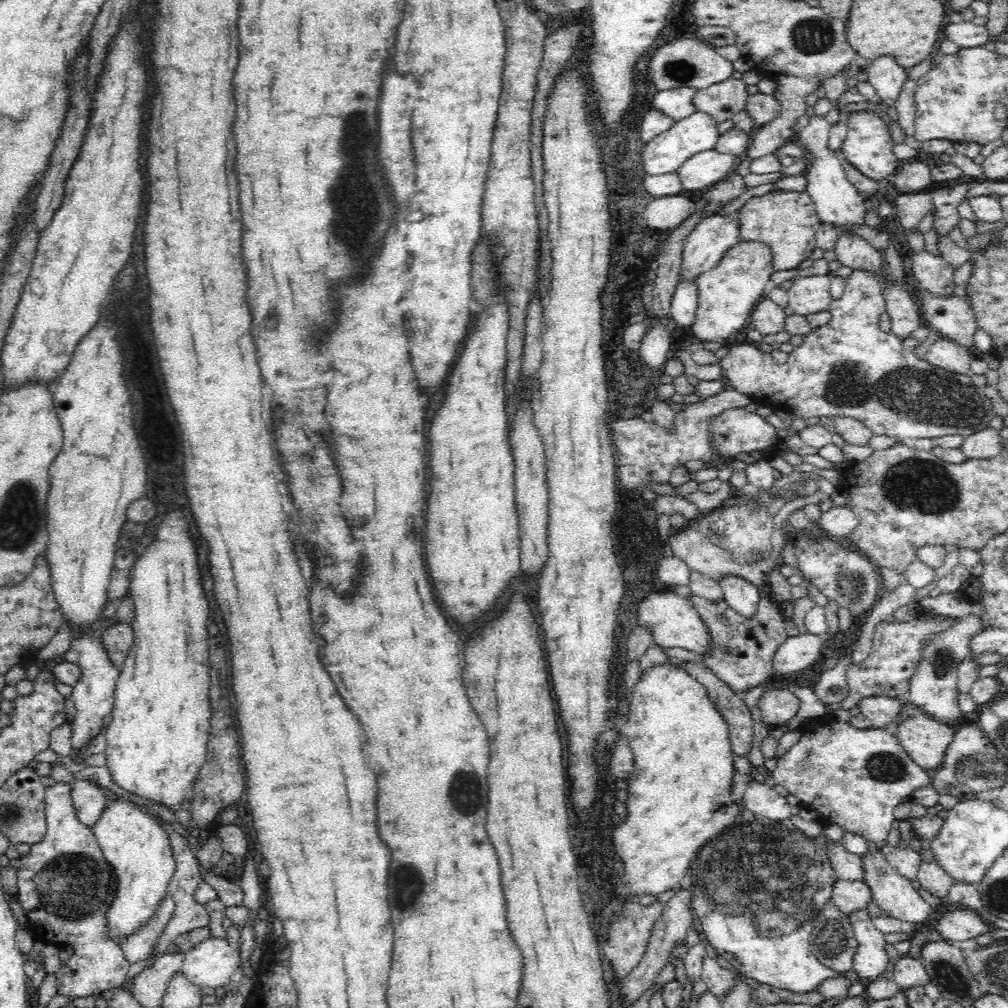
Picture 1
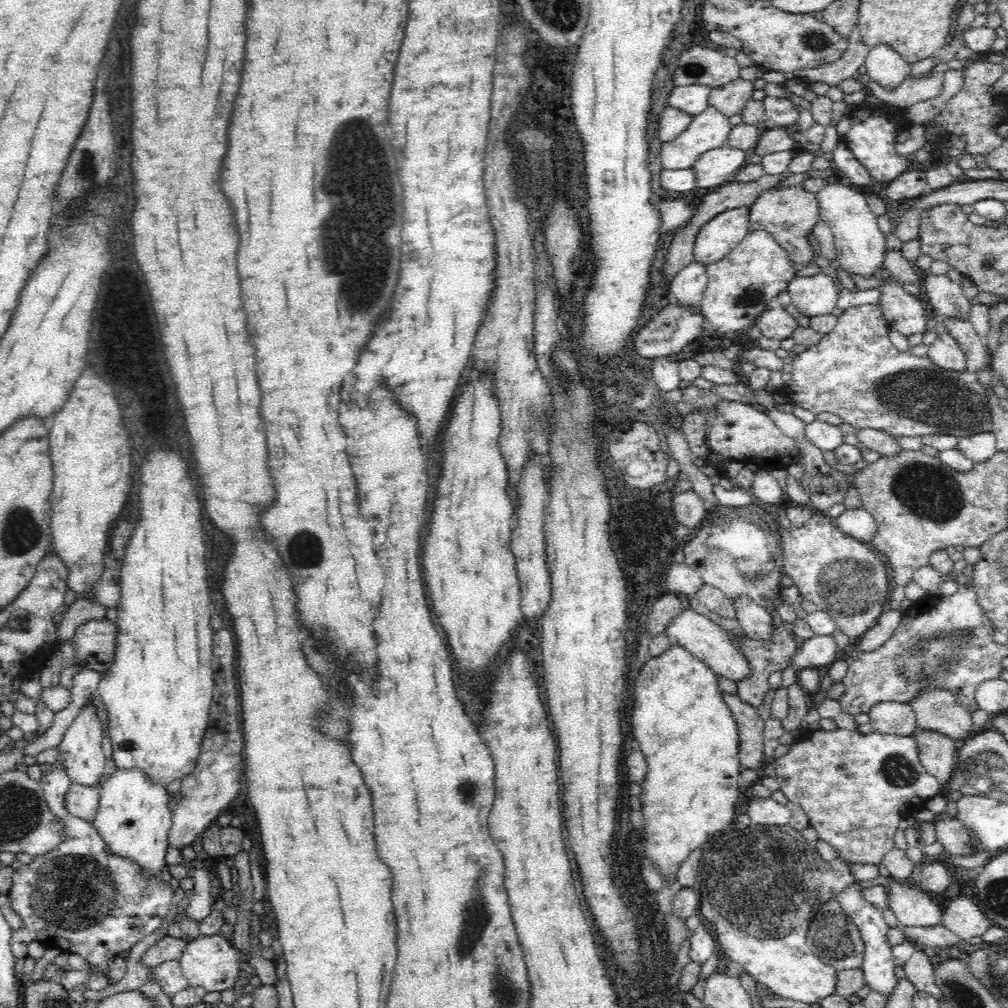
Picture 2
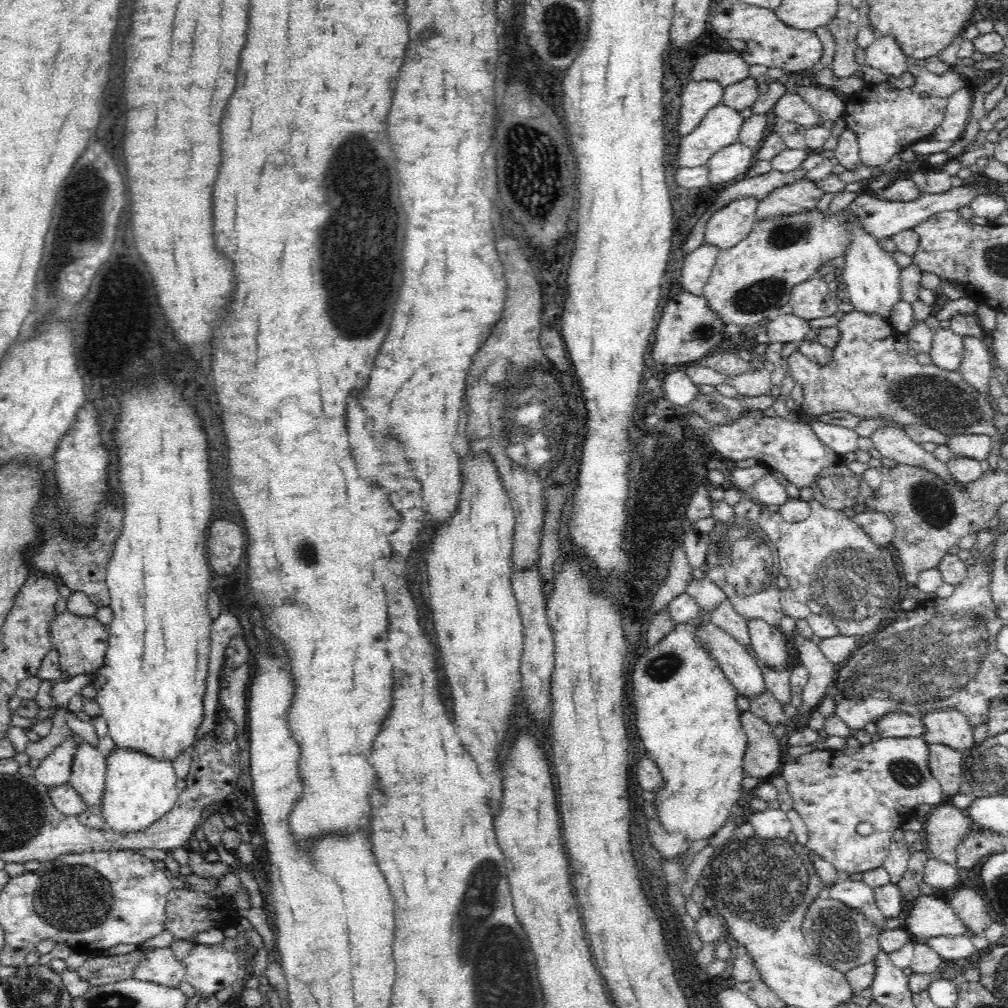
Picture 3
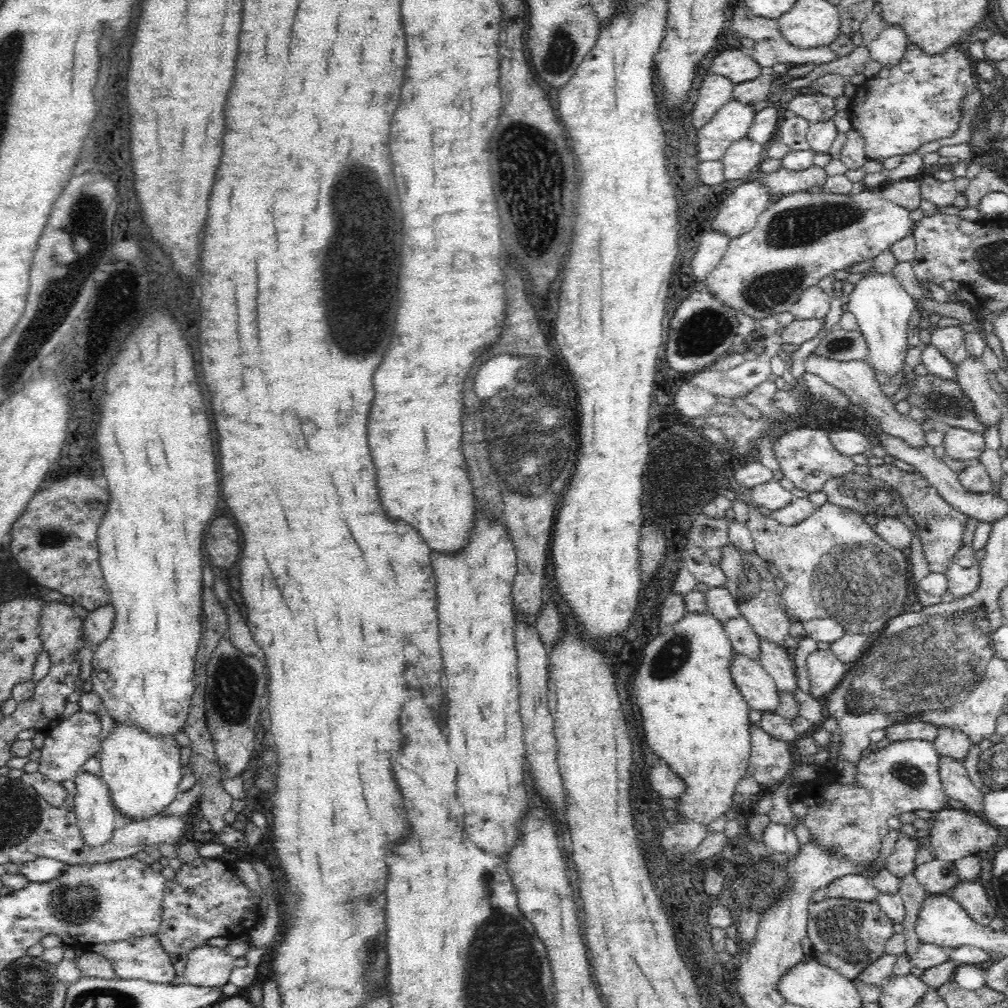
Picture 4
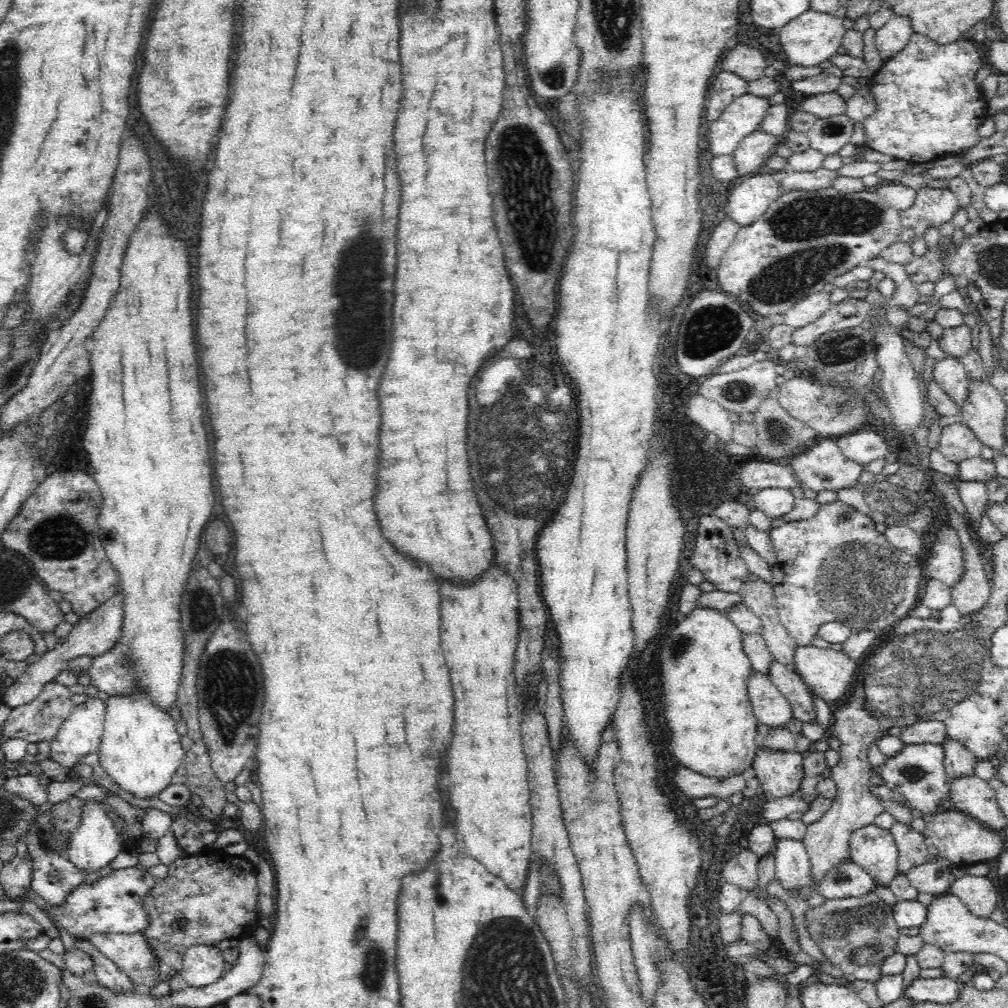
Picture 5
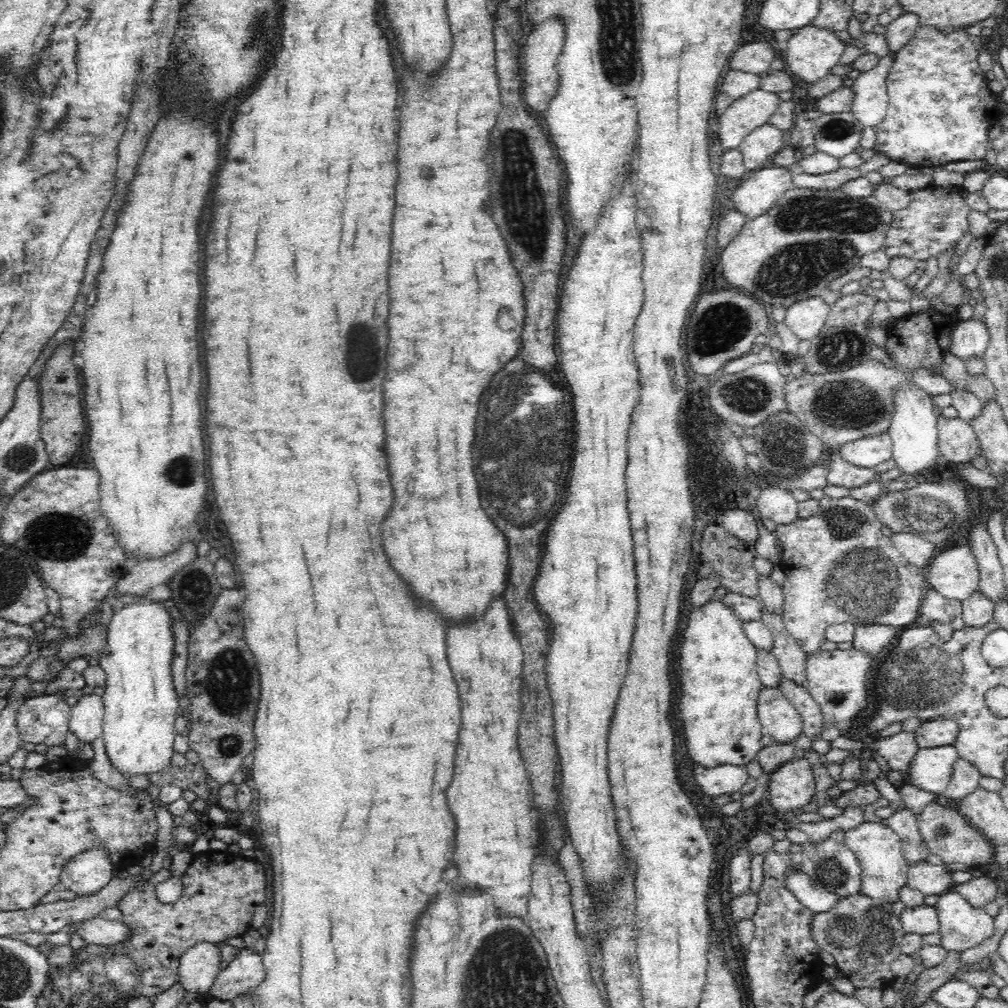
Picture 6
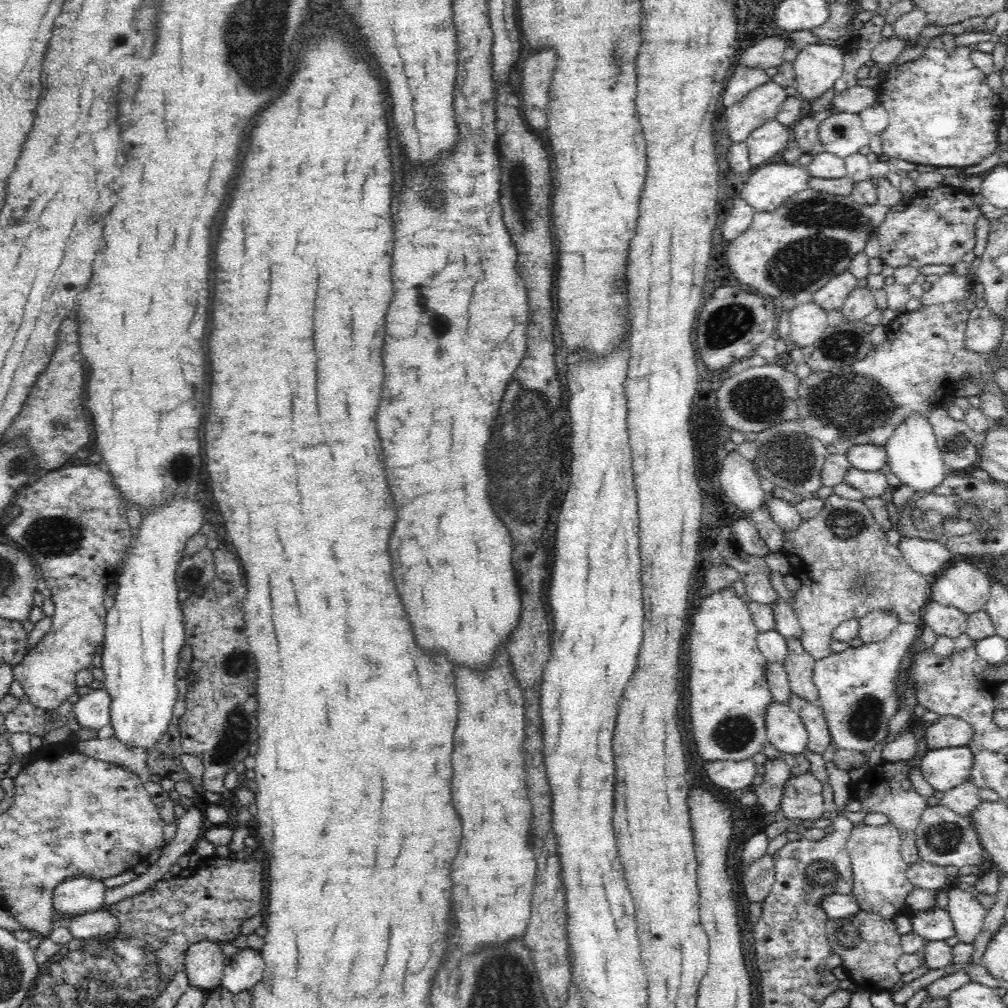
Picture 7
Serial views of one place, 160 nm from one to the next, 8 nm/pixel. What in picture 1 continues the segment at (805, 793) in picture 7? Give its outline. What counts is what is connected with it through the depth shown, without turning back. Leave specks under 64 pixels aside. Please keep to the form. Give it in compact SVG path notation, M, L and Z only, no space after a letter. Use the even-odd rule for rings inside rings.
M678 662L707 688L707 694L718 707L719 713L726 718L730 731L732 752L736 756L746 757L751 748L754 721L744 703L743 696L730 689L720 678L714 675L704 663Z

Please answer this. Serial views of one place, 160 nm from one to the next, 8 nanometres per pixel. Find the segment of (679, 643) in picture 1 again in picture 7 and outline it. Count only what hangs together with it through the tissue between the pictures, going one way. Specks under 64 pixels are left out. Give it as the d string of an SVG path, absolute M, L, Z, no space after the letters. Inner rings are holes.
M771 700L766 722L767 740L784 754L800 754L807 748L808 731L800 715L788 704Z

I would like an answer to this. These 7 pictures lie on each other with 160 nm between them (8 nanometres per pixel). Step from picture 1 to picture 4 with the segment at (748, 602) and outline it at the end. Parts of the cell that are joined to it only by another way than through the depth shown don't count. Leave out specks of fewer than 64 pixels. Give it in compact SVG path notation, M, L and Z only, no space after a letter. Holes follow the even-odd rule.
M760 637L760 654L757 659L775 681L779 691L786 690L793 693L798 688L795 663L786 647L769 644Z

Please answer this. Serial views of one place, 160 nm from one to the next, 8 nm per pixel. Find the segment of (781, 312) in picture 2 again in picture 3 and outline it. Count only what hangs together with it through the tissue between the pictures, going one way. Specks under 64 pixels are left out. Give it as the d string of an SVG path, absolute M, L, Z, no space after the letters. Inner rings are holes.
M794 313L780 314L775 320L766 320L767 335L770 343L800 344L808 336L811 326L808 321Z

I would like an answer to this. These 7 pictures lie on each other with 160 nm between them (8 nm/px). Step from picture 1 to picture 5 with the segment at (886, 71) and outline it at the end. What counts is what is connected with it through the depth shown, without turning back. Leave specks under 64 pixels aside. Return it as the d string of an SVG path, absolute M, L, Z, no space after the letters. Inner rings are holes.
M894 15L876 31L876 48L880 58L887 61L900 52L910 40L913 28L907 16Z

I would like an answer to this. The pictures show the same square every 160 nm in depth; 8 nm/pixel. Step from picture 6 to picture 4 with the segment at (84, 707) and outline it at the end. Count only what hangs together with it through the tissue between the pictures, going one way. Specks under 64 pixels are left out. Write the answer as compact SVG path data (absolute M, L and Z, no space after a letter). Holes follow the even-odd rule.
M78 712L63 718L58 726L45 734L45 741L41 748L39 771L54 782L64 783L64 780L74 779L82 770L81 767L100 748L100 716L89 712Z

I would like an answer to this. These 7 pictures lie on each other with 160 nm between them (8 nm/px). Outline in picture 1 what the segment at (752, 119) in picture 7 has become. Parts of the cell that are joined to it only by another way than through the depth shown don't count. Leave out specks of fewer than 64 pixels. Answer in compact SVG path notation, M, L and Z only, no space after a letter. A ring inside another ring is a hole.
M694 111L689 118L676 121L670 130L666 130L642 148L642 168L649 175L670 174L676 172L694 154L712 150L719 141L718 124L710 114Z

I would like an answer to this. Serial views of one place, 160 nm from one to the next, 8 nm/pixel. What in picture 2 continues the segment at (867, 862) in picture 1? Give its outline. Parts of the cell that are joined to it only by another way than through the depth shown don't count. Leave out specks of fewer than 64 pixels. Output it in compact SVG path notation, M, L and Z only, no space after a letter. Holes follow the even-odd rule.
M892 882L886 885L889 909L896 916L896 920L904 926L934 926L943 922L943 909L927 892L919 888L910 888L902 883Z

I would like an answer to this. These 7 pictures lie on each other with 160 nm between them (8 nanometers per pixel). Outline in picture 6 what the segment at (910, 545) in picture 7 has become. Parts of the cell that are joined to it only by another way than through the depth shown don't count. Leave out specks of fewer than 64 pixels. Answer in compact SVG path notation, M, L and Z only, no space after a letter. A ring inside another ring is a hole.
M904 532L893 533L891 539L893 545L907 558L910 565L926 570L934 560L936 546L927 540Z

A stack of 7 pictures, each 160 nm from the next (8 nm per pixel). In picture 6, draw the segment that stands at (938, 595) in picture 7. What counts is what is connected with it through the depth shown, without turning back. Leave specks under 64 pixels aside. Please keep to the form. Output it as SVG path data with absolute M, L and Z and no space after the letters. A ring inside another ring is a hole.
M952 546L934 557L926 568L927 587L949 601L964 602L979 588L980 571L968 546Z

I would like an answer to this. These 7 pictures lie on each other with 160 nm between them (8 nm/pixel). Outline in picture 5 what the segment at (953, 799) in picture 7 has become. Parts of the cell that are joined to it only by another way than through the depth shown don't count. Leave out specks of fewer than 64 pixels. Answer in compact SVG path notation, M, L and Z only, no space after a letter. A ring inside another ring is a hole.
M946 737L941 745L945 754L944 764L948 784L959 780L960 777L970 777L975 774L977 758L974 753L950 737Z

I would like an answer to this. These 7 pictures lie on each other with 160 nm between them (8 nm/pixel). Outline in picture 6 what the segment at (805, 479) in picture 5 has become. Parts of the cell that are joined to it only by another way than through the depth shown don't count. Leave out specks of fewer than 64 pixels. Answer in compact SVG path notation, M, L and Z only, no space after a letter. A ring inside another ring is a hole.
M825 452L824 458L828 465L827 484L842 486L842 488L858 488L875 480L875 469L860 468L846 462L840 453Z

